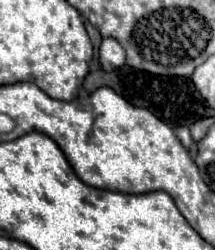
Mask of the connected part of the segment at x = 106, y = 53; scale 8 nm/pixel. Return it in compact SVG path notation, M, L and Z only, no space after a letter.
M104 39L100 47L100 65L104 71L114 71L126 65L126 53L114 39Z

